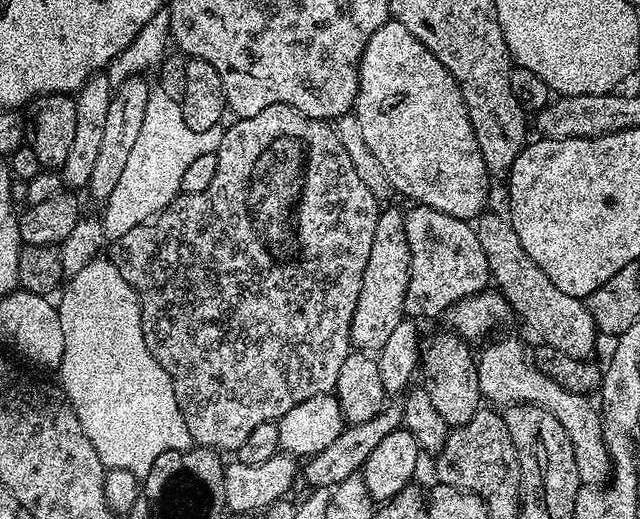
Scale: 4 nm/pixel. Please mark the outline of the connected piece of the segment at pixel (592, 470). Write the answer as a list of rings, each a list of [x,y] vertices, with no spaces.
[[[500,338],[497,342],[489,341],[484,351],[479,351],[476,359],[478,368],[478,384],[481,395],[488,398],[493,407],[507,408],[520,402],[529,402],[535,406],[546,408],[546,412],[554,412],[558,424],[566,428],[566,436],[570,436],[570,444],[574,448],[574,460],[578,464],[578,476],[586,486],[602,486],[612,476],[612,461],[604,439],[604,424],[599,409],[591,406],[589,399],[583,394],[575,394],[562,384],[554,384],[550,376],[546,376],[536,365],[530,350],[527,350],[516,338]]]

